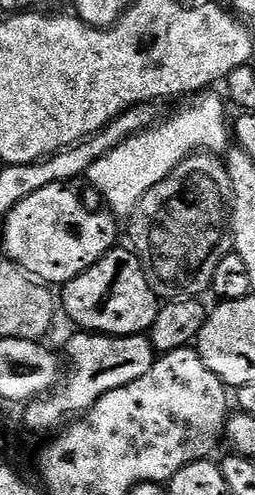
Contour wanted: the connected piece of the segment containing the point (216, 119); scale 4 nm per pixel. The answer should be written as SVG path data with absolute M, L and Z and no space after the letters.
M206 94L199 99L203 100L198 104L198 116L174 116L171 120L163 119L155 124L153 128L147 128L146 131L141 132L139 136L128 138L128 142L116 146L116 150L104 154L104 158L92 162L92 166L86 172L85 179L90 180L91 186L106 199L105 207L113 212L115 216L129 218L136 210L140 198L144 198L144 194L148 194L148 190L152 190L152 186L156 186L156 182L164 182L164 178L168 178L168 174L172 174L174 167L181 160L185 160L187 156L197 153L199 150L211 154L222 154L227 151L232 140L228 120L226 124L227 105L224 100L224 105L222 105L220 97L210 95L214 94Z

